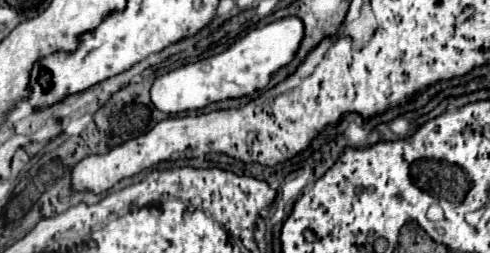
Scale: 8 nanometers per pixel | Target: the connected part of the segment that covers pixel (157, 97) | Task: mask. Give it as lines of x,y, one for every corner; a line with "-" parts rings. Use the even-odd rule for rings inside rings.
288,16
262,28
256,28
220,54
214,54
194,64
184,64
176,70
158,76
150,88
150,100
158,110
166,114
180,114
186,110
204,108
210,102
248,96
256,90
262,90
268,84
270,74
292,60
300,38
302,20
296,16

